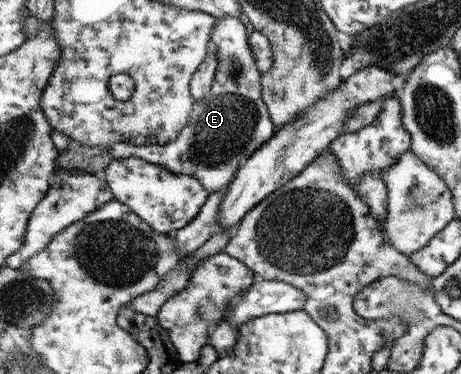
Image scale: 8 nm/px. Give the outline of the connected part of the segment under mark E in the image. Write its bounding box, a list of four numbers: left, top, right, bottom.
[110,17,277,193]

